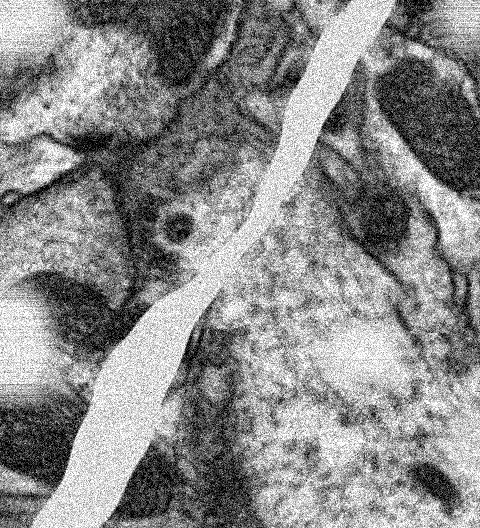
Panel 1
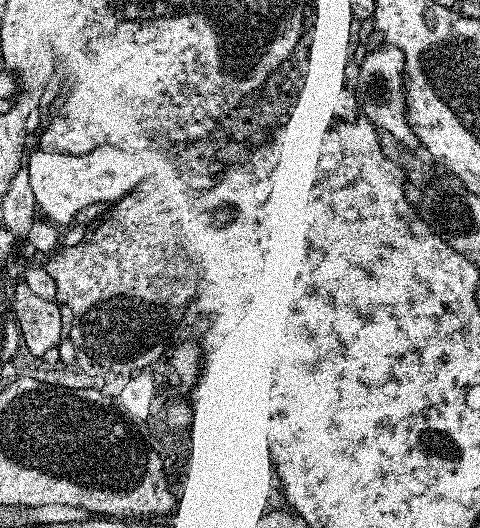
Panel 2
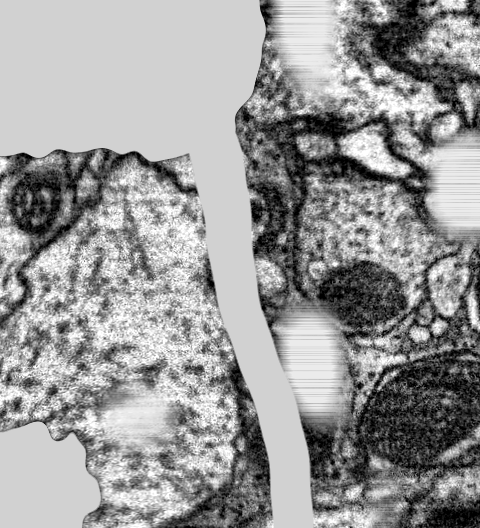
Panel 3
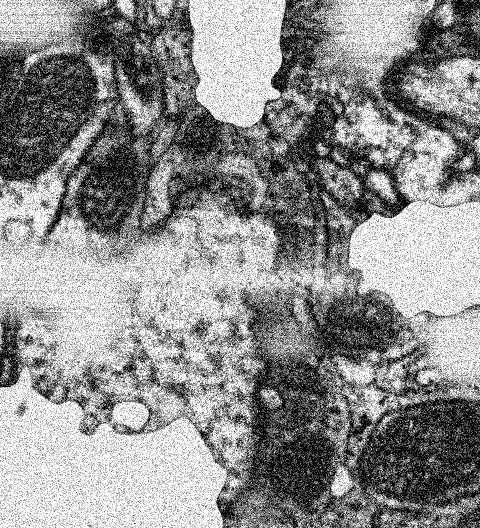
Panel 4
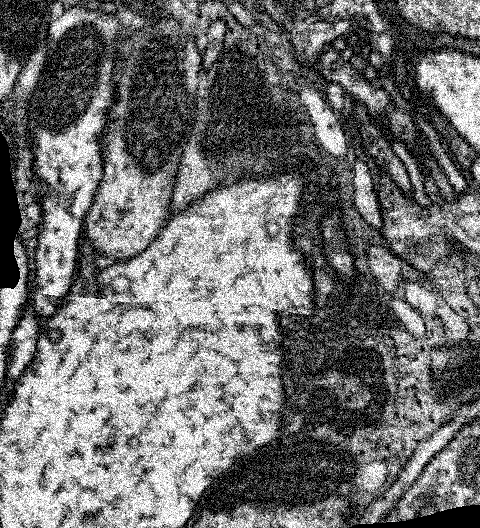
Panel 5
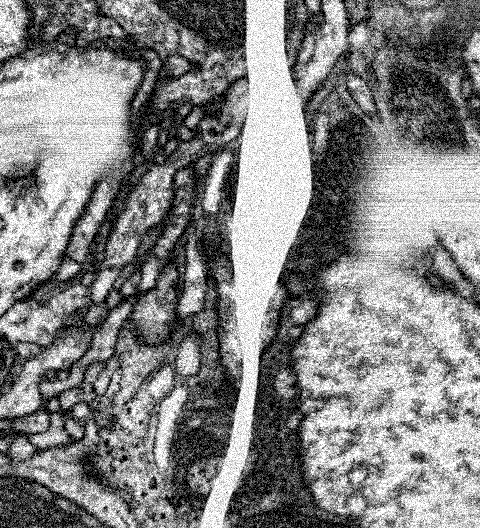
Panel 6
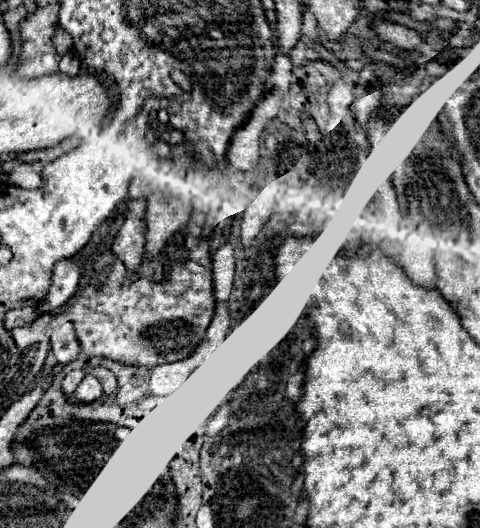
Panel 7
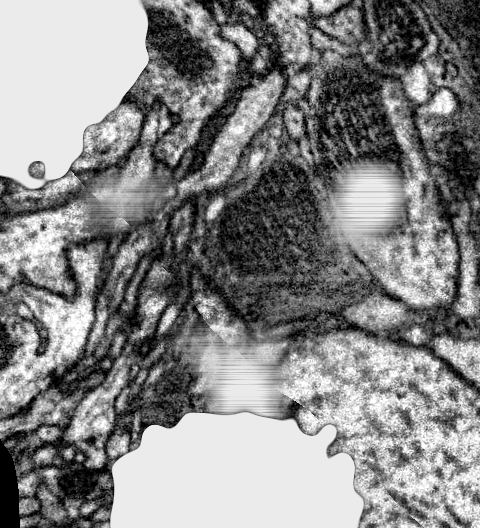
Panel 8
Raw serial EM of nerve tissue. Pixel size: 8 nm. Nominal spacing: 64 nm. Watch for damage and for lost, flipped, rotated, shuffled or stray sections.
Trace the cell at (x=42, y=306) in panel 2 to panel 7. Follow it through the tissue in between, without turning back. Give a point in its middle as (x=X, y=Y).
(x=65, y=344)

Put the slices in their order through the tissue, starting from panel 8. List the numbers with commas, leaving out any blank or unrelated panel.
8, 6, 5, 7, 4, 3, 1, 2

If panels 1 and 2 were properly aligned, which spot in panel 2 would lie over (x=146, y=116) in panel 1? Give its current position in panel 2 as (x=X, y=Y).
(x=202, y=112)

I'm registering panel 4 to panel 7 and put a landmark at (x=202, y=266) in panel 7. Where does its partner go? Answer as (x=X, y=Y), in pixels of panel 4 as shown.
(x=340, y=256)

